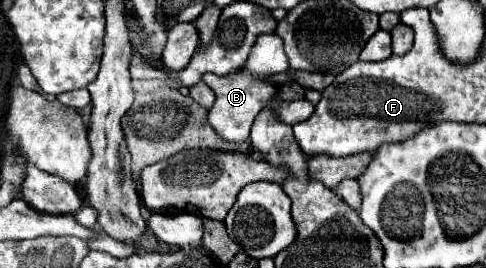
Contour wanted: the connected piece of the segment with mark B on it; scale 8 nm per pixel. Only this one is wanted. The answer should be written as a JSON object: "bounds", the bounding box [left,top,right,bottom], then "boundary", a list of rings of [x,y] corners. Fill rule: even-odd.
{"bounds":[203,34,315,142],"boundary":[[[261,34],[257,38],[257,42],[251,48],[251,54],[245,62],[245,66],[233,74],[227,76],[215,76],[215,74],[205,74],[203,82],[211,86],[211,90],[215,92],[215,102],[209,108],[207,120],[213,126],[213,130],[229,142],[247,142],[249,140],[249,130],[251,124],[255,120],[255,116],[265,110],[267,106],[273,110],[273,114],[289,124],[295,126],[299,122],[305,122],[313,112],[315,112],[315,104],[309,102],[307,98],[299,98],[299,100],[283,100],[279,98],[279,90],[277,86],[269,80],[271,76],[289,70],[289,60],[283,52],[283,42],[277,34]]]}

